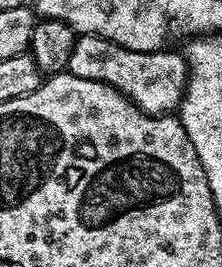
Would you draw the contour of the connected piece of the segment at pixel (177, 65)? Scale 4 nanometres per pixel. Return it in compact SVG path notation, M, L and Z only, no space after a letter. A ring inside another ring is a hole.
M93 33L76 36L73 55L69 55L66 72L81 79L93 79L113 87L125 94L143 113L152 115L171 115L178 110L187 89L189 66L182 52L146 53L129 51L117 43Z

